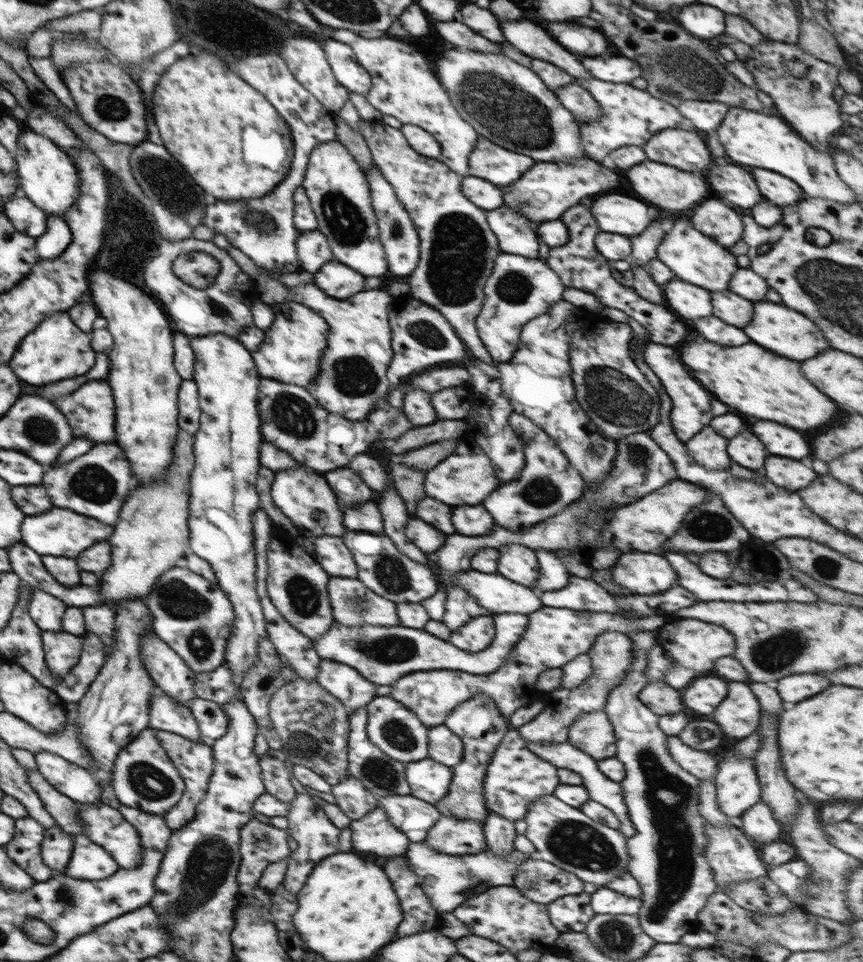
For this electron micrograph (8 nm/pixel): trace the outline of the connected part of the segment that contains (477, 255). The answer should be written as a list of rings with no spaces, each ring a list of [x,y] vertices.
[[[360,119],[359,132],[365,138],[374,164],[394,187],[398,200],[408,211],[420,237],[420,258],[414,272],[407,277],[410,294],[441,312],[458,334],[458,338],[466,344],[466,348],[470,348],[469,352],[474,358],[496,365],[476,332],[478,330],[476,317],[485,299],[483,288],[492,272],[495,258],[501,253],[497,236],[493,230],[490,230],[489,224],[486,224],[487,210],[476,206],[461,193],[462,175],[452,172],[442,161],[416,152],[400,129],[392,128],[384,122]]]

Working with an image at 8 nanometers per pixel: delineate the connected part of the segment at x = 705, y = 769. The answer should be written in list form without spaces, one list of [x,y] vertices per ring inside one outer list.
[[[667,736],[667,749],[676,764],[696,778],[713,781],[719,762],[707,751],[694,750],[677,736]]]

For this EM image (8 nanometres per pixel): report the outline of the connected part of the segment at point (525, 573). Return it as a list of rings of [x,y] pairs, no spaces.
[[[504,546],[498,550],[500,560],[498,560],[498,573],[506,576],[508,580],[522,584],[522,586],[532,586],[538,578],[538,562],[536,554],[528,550],[526,546]]]

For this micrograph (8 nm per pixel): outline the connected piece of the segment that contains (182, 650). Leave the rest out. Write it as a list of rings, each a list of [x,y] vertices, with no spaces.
[[[175,566],[158,578],[145,601],[153,618],[152,630],[185,660],[192,672],[212,672],[225,664],[225,646],[235,626],[235,615],[232,603],[217,584],[208,582],[207,578],[194,574],[186,567]]]

